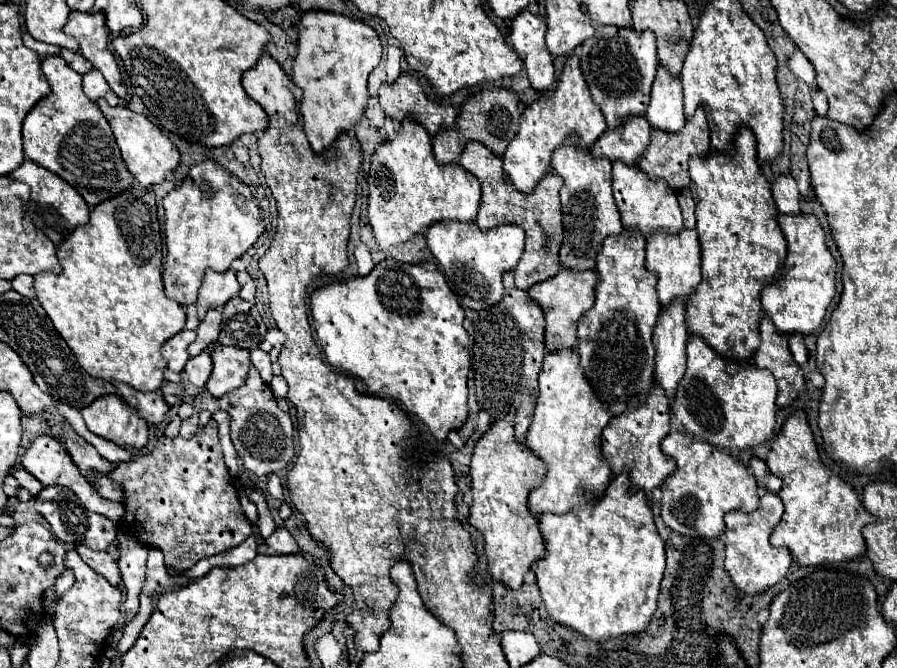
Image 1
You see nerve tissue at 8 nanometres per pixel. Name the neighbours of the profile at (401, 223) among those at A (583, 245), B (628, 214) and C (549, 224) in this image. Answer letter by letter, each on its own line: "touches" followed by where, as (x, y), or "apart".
A: apart
B: apart
C: touches (479, 183)

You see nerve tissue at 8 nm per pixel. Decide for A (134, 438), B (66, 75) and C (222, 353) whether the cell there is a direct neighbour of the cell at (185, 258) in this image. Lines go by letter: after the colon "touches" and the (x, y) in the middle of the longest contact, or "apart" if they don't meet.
A: apart
B: apart
C: apart

